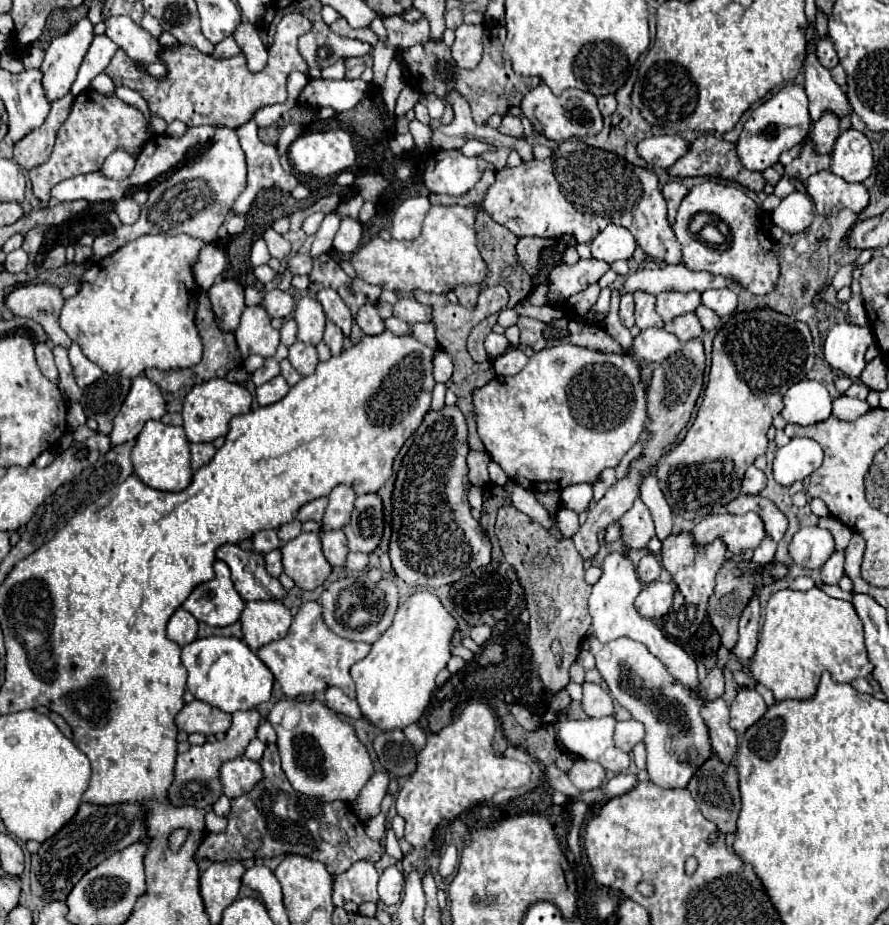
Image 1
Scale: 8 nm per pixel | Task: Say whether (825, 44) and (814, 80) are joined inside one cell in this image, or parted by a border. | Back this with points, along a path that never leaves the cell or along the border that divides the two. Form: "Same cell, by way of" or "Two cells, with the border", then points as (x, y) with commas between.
Two cells, with the border (815, 45), (817, 59), (821, 62), (821, 65), (824, 65), (827, 69), (830, 70)

